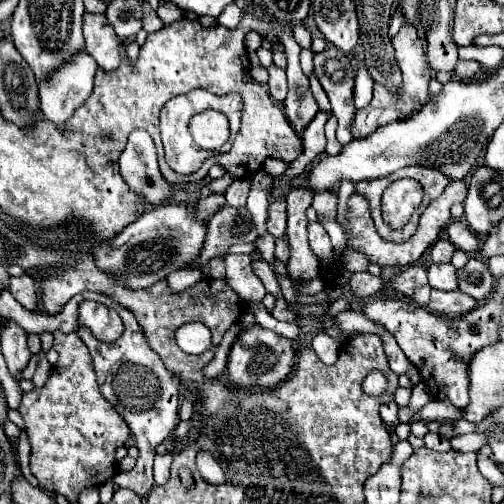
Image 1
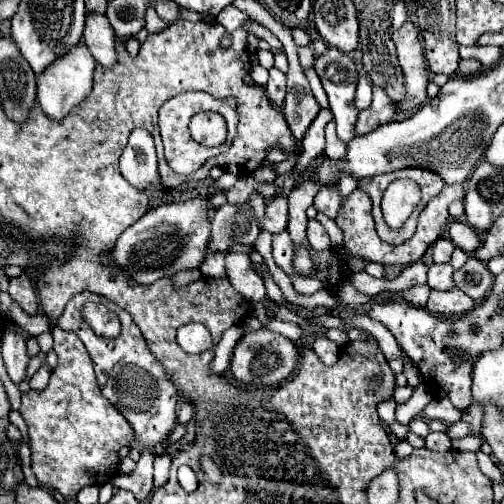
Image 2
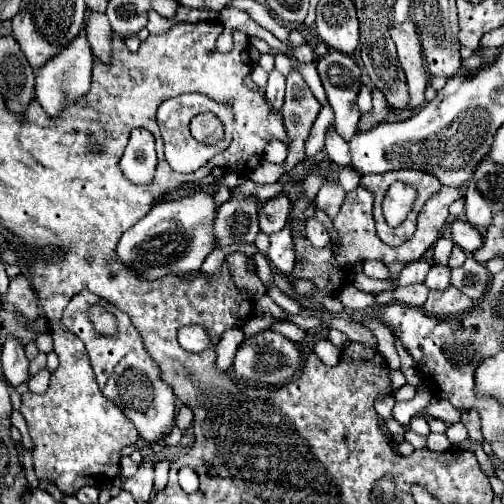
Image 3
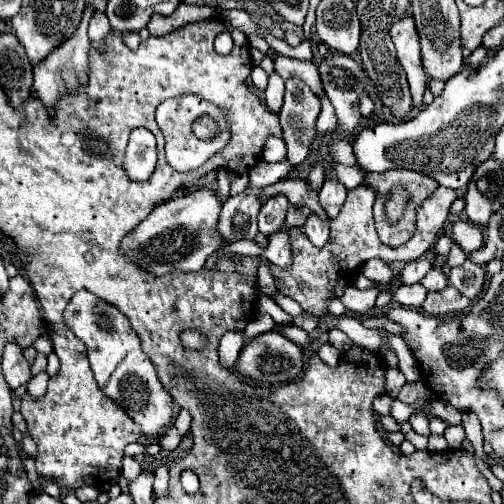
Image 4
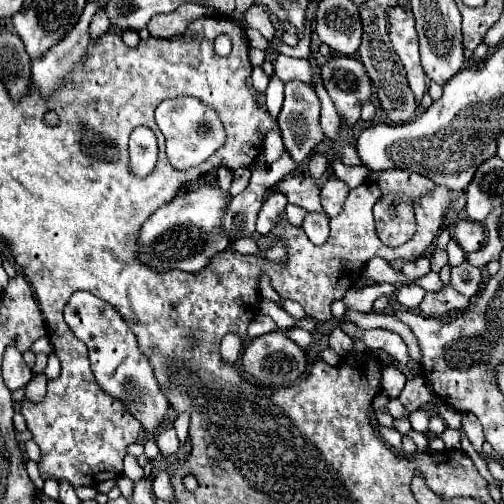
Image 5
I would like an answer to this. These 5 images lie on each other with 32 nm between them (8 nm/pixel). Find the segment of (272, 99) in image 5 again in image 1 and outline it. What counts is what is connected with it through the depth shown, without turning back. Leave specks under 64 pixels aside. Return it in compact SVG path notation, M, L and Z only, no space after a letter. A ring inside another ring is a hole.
M272 64L272 66L268 66L268 74L270 74L270 80L268 80L270 90L268 92L274 100L282 102L284 96L286 96L286 70Z

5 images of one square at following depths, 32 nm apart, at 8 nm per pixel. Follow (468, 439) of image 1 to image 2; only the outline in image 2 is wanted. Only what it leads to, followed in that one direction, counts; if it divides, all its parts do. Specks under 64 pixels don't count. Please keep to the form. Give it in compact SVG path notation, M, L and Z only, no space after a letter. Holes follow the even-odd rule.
M472 434L452 440L452 448L460 452L478 452L482 444L484 444L484 436L472 436Z

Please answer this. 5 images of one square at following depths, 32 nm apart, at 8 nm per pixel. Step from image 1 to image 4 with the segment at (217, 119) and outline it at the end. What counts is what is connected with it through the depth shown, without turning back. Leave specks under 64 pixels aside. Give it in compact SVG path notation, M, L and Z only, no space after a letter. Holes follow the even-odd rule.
M200 116L194 124L192 124L192 130L194 134L200 138L200 140L210 140L218 134L218 124L214 118L210 116Z

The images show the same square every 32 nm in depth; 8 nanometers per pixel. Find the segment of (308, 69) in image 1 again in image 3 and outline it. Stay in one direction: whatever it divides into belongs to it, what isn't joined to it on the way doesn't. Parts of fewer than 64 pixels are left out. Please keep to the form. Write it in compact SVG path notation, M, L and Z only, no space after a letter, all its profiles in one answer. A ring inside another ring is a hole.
M309 44L296 47L294 54L298 61L302 62L302 64L310 64L314 61L313 56L315 56L315 52L313 48L310 48Z

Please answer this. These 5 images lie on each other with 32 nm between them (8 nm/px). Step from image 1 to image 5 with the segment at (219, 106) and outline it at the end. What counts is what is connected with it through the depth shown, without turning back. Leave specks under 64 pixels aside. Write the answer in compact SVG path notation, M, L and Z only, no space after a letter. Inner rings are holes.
M180 96L180 98L164 100L156 108L156 124L166 138L166 156L176 170L196 168L196 162L210 158L226 142L226 130L218 112L194 96ZM201 123L205 126L205 134L200 131Z

